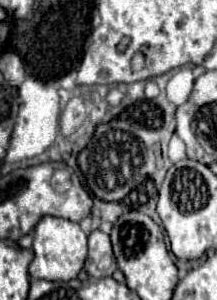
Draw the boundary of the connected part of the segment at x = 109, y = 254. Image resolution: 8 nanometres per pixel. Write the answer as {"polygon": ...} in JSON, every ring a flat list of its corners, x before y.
{"polygon":[[92,231,88,235,88,259,86,271,90,277,108,277,117,269,111,239,102,231]]}

